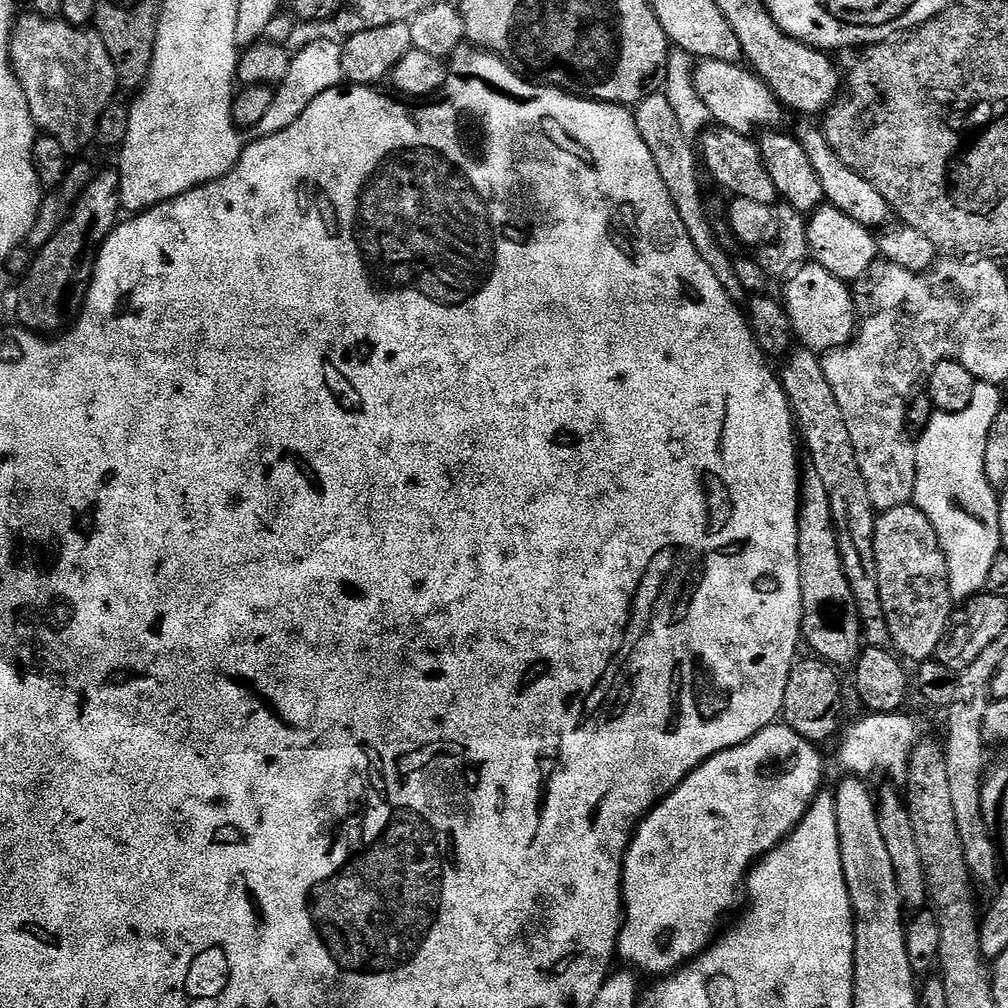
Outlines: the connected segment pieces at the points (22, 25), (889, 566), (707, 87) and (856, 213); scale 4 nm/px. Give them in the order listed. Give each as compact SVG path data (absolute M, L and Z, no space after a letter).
M29 14L15 21L12 29L12 46L8 51L18 82L28 99L30 114L41 133L58 138L69 154L80 152L95 141L102 110L117 99L118 81L110 50L102 42L100 33L84 26L68 23L63 18L49 18Z
M915 503L894 506L894 510L877 515L874 562L878 566L878 594L882 594L882 610L890 630L891 647L905 661L933 659L938 642L942 642L952 619L954 601L950 594L946 554L930 518L926 518Z
M700 60L699 63L695 65L692 82L697 90L697 94L701 96L702 101L704 101L709 108L711 119L715 121L717 125L723 128L730 128L743 136L752 136L753 133L755 133L755 128L768 130L773 126L779 125L776 123L780 120L782 105L780 101L776 99L776 95L772 93L771 88L769 88L755 72L744 66L739 68L740 66L739 63L731 60Z
M812 124L802 125L800 132L798 131L798 139L822 182L824 198L829 205L842 210L847 216L854 218L854 222L869 230L883 229L889 223L890 209L886 198L882 198L882 194L878 194L878 190L870 182L850 170L850 166L846 166L846 162L842 162L838 154L834 154L834 150L828 145L828 139L817 125L816 128Z

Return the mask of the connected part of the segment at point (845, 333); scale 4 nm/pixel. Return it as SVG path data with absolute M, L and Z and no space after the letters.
M808 262L805 268L798 269L784 288L782 303L788 311L795 339L817 354L849 344L858 331L853 289L821 264Z

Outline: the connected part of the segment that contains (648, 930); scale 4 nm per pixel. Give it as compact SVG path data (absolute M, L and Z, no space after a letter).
M783 722L772 724L768 728L763 728L758 734L754 734L746 742L714 754L705 764L699 764L669 796L664 797L651 812L641 819L635 832L632 833L628 851L624 854L622 895L626 907L618 945L618 956L621 961L624 959L626 963L633 964L633 966L628 965L633 969L641 968L642 971L656 976L652 978L664 978L683 968L685 964L691 964L701 954L709 951L714 937L721 931L720 923L727 918L728 911L736 904L736 899L739 896L741 899L742 889L745 887L750 869L788 839L788 835L800 825L802 818L808 813L808 807L814 802L814 798L820 795L822 791L820 783L824 780L824 760L816 748L819 747L813 741L802 738L787 724Z

